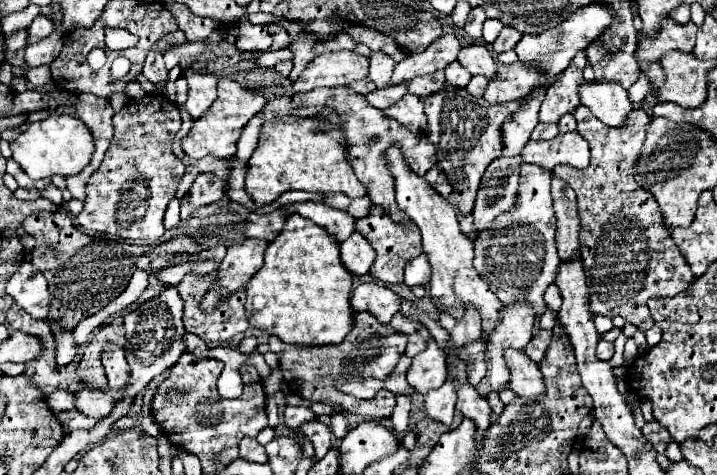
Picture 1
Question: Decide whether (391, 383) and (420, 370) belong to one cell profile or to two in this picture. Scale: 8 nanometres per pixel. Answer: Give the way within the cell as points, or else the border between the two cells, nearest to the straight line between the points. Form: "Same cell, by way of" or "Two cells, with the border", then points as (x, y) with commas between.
Two cells, with the border (412, 359), (412, 364), (410, 365), (410, 368), (409, 370), (407, 370), (406, 373), (406, 379), (409, 381), (409, 384), (415, 389), (415, 395)

